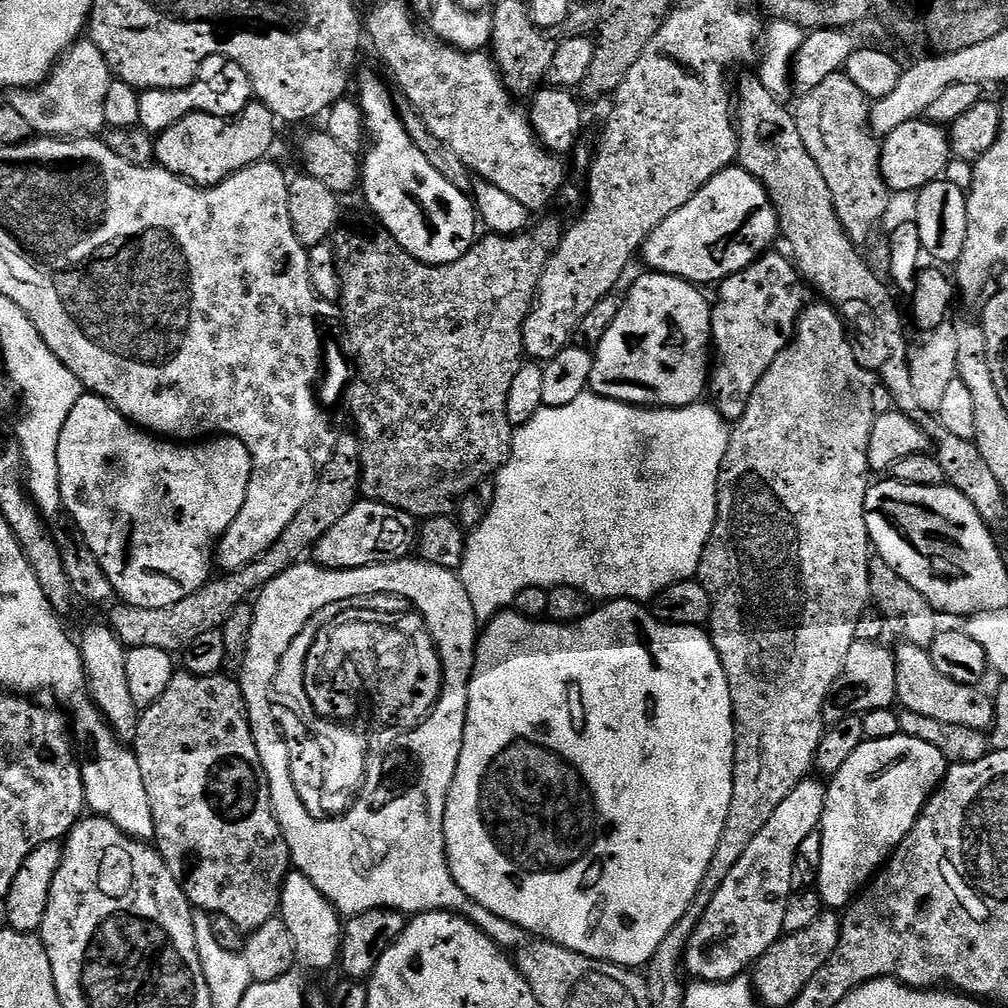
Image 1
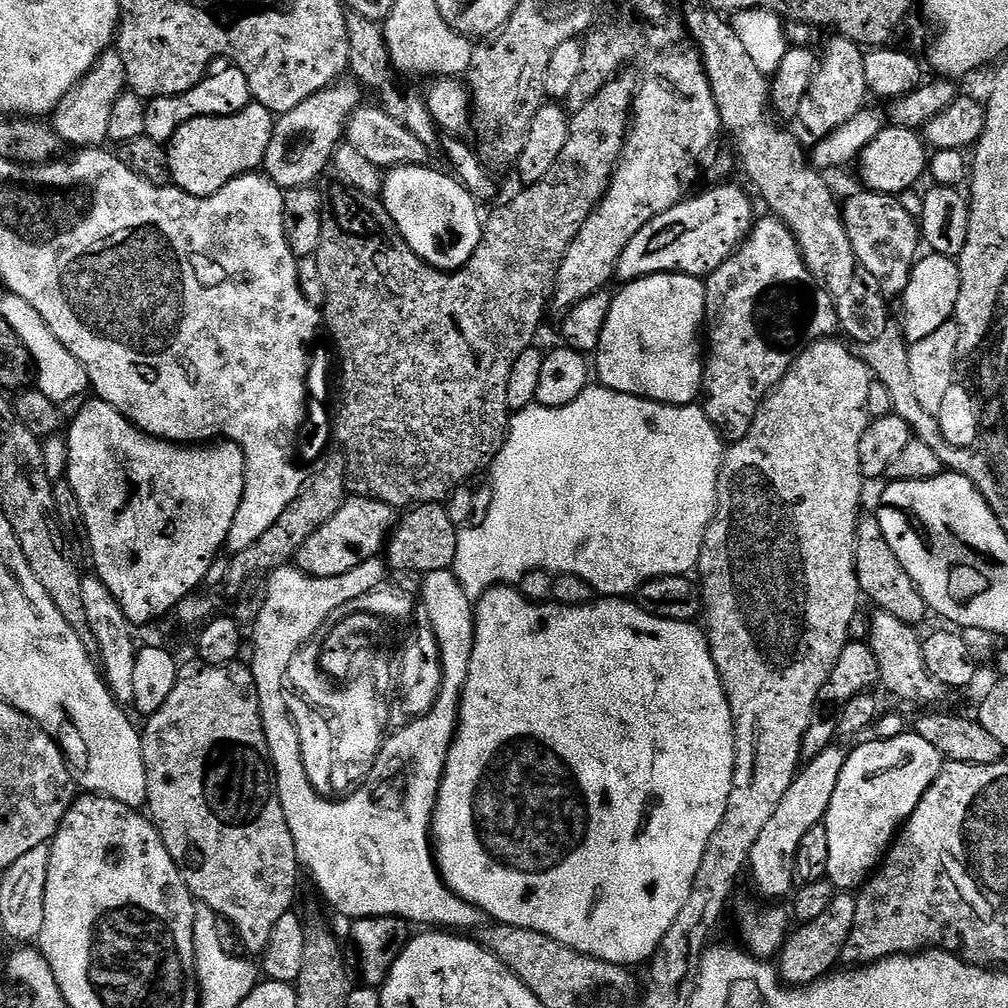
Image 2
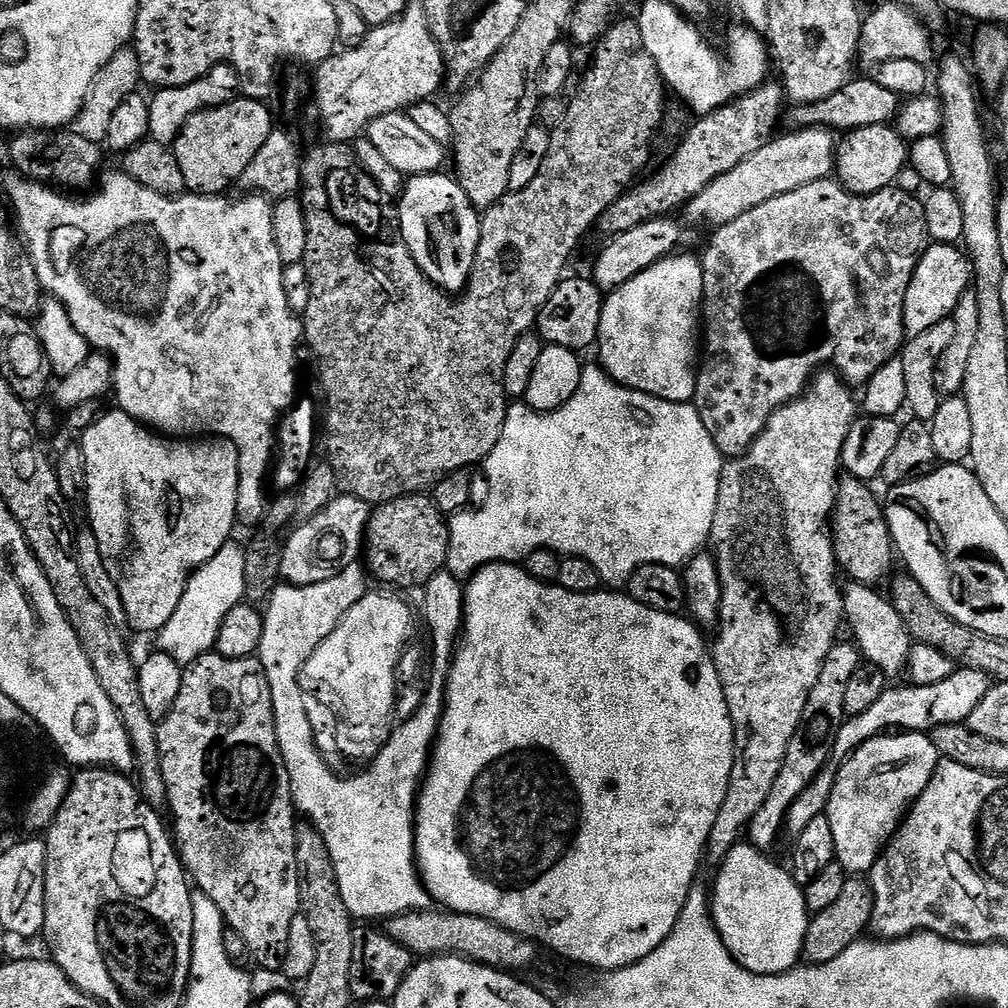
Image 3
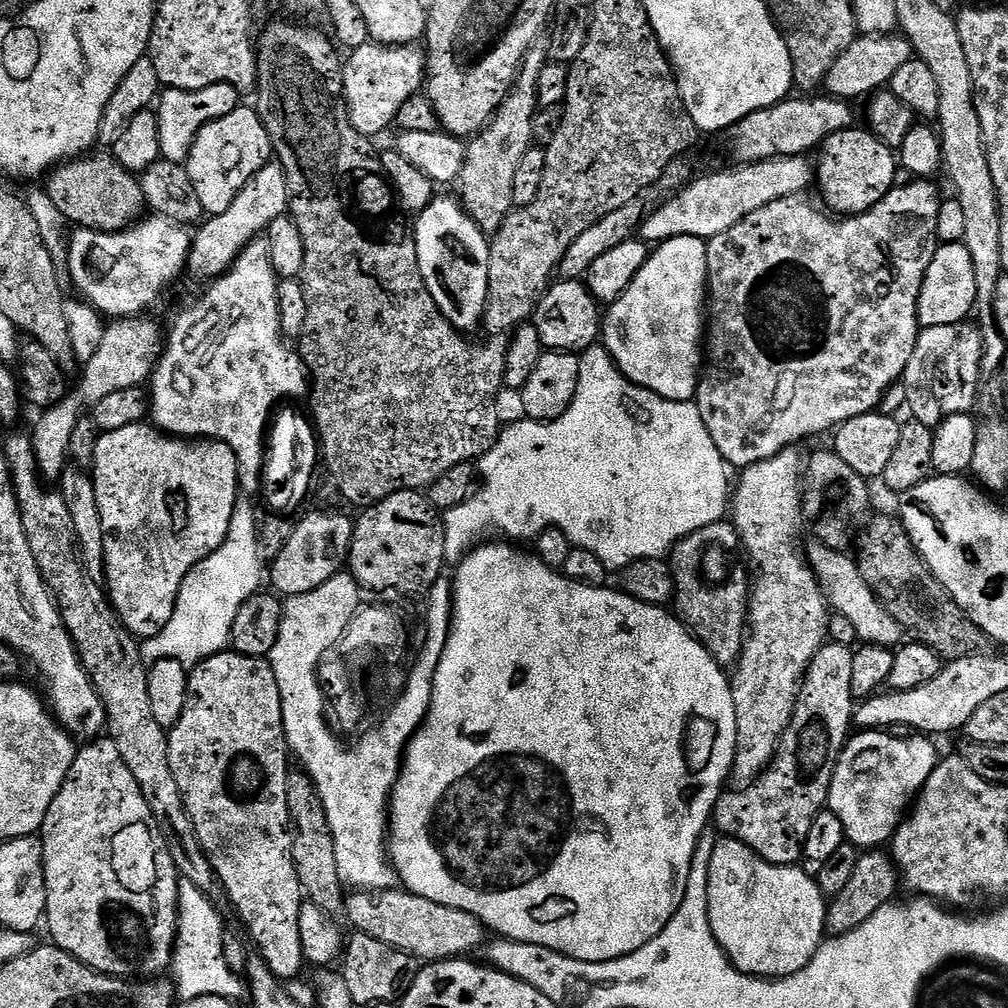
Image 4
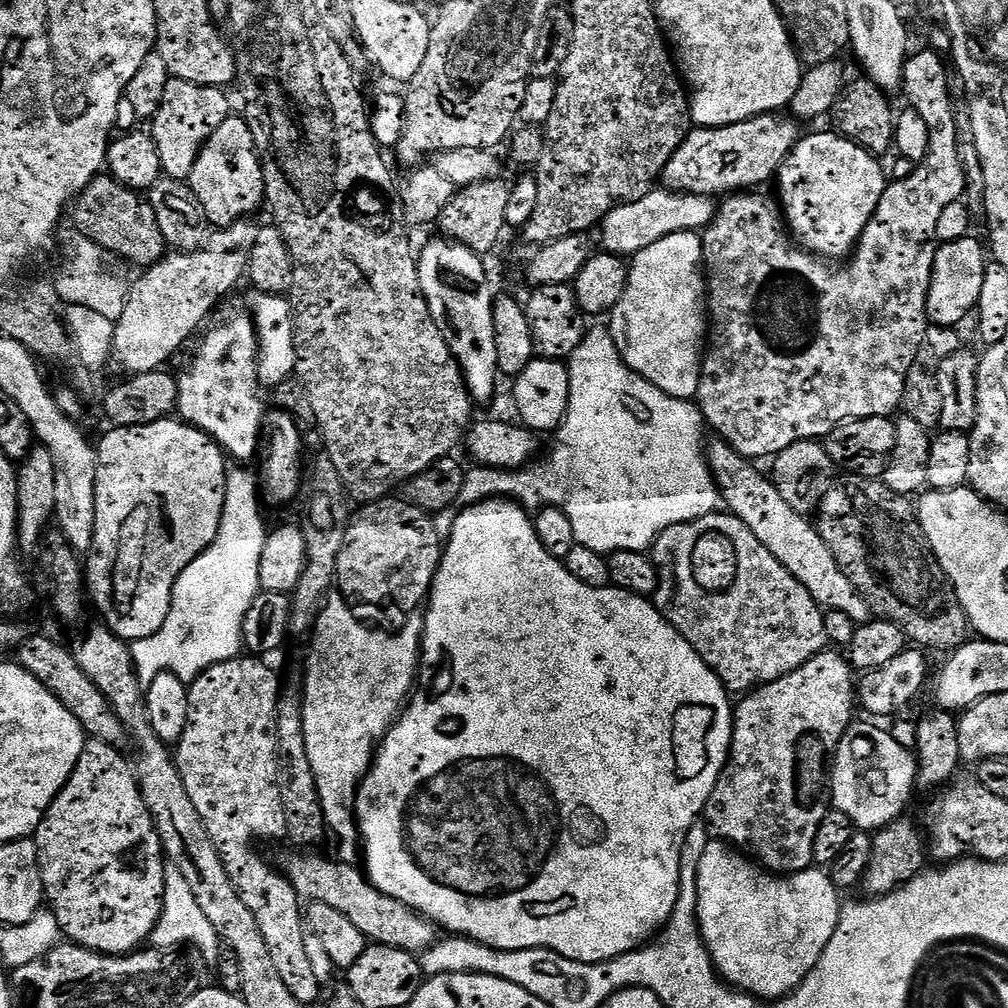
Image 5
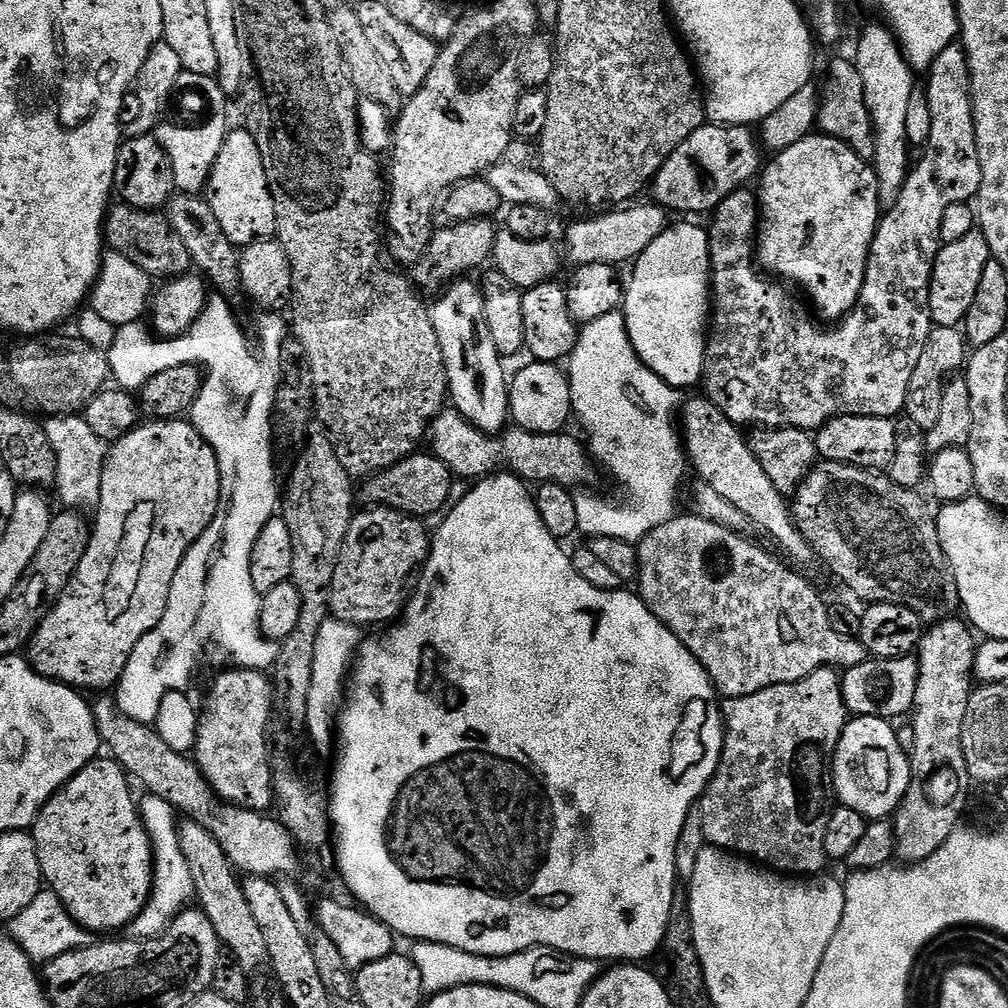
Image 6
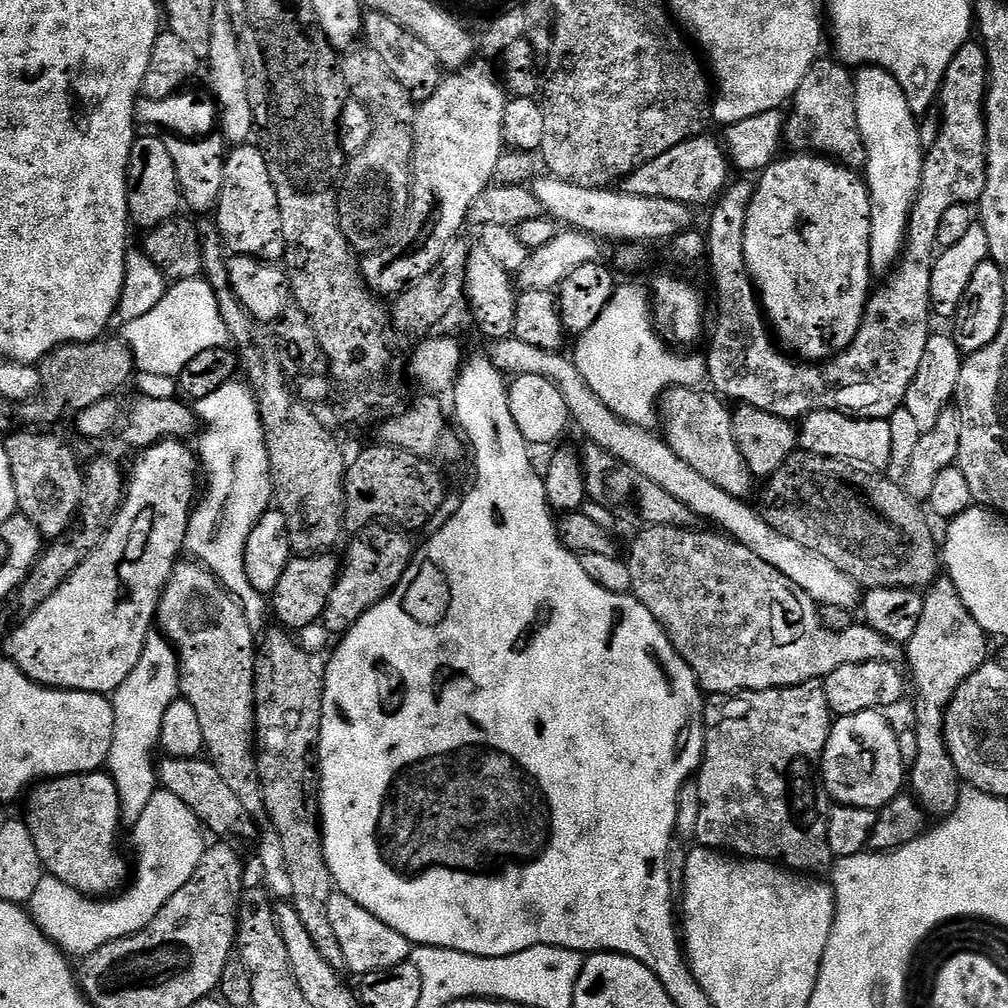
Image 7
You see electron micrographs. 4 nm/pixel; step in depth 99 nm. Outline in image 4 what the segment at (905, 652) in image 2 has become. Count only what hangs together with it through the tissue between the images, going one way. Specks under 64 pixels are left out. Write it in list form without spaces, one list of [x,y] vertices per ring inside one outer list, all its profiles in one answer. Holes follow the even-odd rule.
[[[812,542],[812,545],[807,545],[806,555],[818,578],[824,597],[828,599],[829,609],[854,625],[857,641],[895,649],[905,639],[904,629],[892,617],[890,610],[886,610],[886,606],[876,597],[874,590],[866,586],[866,578],[862,578],[859,563],[853,557],[851,560],[848,552],[839,552],[822,543]]]

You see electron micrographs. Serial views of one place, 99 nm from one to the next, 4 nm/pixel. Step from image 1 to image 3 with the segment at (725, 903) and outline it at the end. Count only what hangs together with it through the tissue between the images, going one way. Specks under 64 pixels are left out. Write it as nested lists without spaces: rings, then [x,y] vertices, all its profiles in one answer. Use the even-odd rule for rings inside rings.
[[[960,666],[954,674],[950,674],[950,678],[945,678],[943,682],[934,682],[934,686],[909,683],[907,687],[888,687],[882,694],[882,698],[878,698],[878,702],[870,706],[870,710],[862,710],[862,714],[845,719],[834,742],[831,762],[818,774],[818,778],[814,778],[814,782],[810,782],[808,789],[798,796],[794,806],[790,806],[786,821],[786,832],[787,835],[790,834],[789,837],[800,836],[802,830],[806,830],[810,822],[814,822],[814,818],[827,813],[830,794],[834,790],[836,781],[837,766],[854,755],[866,741],[891,733],[893,730],[928,734],[932,729],[947,724],[965,723],[970,718],[970,714],[974,714],[974,706],[978,706],[978,702],[982,702],[982,698],[988,692],[990,677],[982,670]]]

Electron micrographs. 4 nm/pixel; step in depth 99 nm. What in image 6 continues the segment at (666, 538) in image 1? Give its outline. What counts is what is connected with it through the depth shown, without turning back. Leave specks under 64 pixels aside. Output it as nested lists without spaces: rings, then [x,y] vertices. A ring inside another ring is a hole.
[[[617,310],[610,314],[602,314],[602,318],[598,318],[594,322],[583,325],[579,329],[576,345],[572,351],[572,355],[566,364],[568,374],[568,385],[570,386],[570,394],[572,395],[572,410],[575,419],[580,419],[582,423],[588,427],[588,440],[586,439],[587,447],[590,449],[590,455],[601,469],[609,468],[612,471],[612,476],[618,483],[624,484],[624,500],[619,504],[616,500],[607,500],[604,496],[584,496],[588,494],[580,494],[576,496],[576,505],[578,506],[578,526],[580,532],[591,534],[593,537],[601,536],[602,538],[616,538],[631,542],[639,542],[643,540],[646,534],[650,534],[658,526],[662,526],[666,521],[677,515],[676,508],[676,491],[680,488],[680,483],[684,480],[684,468],[686,472],[686,453],[682,447],[682,436],[679,431],[668,432],[668,416],[677,415],[678,404],[676,408],[675,396],[678,396],[677,389],[672,388],[666,382],[662,382],[662,378],[658,378],[658,374],[654,374],[654,370],[650,370],[638,358],[638,354],[634,350],[634,346],[628,337],[626,330],[626,322],[624,321],[623,311]]]

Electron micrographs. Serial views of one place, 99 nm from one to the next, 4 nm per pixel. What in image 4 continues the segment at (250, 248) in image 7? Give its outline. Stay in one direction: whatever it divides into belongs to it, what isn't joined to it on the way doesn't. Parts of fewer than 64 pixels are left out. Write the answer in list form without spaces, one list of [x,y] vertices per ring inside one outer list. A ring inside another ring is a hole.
[[[238,107],[230,114],[202,126],[192,143],[186,167],[203,211],[208,216],[226,214],[226,210],[230,210],[230,202],[238,198],[246,182],[250,182],[250,178],[254,178],[254,174],[258,174],[258,170],[262,170],[273,156],[266,126],[262,126],[255,107]]]

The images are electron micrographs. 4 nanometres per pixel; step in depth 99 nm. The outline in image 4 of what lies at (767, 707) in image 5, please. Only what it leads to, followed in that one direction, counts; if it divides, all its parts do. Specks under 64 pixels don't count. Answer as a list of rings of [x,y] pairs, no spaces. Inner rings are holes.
[[[825,643],[808,665],[792,721],[784,731],[768,769],[746,789],[721,792],[712,812],[715,831],[721,837],[750,846],[750,850],[757,852],[768,864],[799,865],[804,855],[806,834],[810,834],[814,818],[825,811],[836,763],[854,728],[854,701],[850,688],[854,675],[852,653],[852,648]]]

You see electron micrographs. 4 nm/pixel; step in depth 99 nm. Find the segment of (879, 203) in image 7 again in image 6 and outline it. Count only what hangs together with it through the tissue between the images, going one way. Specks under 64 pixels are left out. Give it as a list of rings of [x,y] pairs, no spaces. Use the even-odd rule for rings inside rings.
[[[872,24],[860,36],[860,41],[856,44],[856,56],[854,55],[856,69],[862,74],[862,90],[866,90],[866,106],[872,116],[872,127],[876,137],[876,159],[874,167],[876,177],[880,183],[880,198],[885,205],[890,206],[900,193],[900,188],[904,184],[910,171],[910,160],[908,164],[908,135],[906,134],[906,110],[910,110],[910,98],[914,95],[912,88],[912,76],[914,69],[904,56],[904,51],[900,48],[900,41],[896,39],[891,28]]]

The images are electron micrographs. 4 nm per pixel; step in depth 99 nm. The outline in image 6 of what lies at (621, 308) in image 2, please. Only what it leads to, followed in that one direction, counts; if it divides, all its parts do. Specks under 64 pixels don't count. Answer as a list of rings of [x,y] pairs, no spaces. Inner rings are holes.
[[[690,222],[671,223],[665,230],[654,238],[654,242],[650,242],[650,246],[646,246],[646,250],[642,250],[642,254],[637,256],[631,265],[632,277],[627,277],[626,287],[622,292],[622,311],[624,313],[624,321],[626,322],[626,330],[630,342],[634,346],[634,350],[638,354],[638,358],[650,370],[654,370],[654,374],[658,374],[658,378],[662,378],[662,382],[666,382],[670,387],[677,390],[683,388],[692,388],[701,383],[704,378],[704,352],[708,349],[708,333],[710,331],[710,285],[712,282],[712,263],[710,262],[710,246],[708,245],[708,231],[701,225],[692,224]]]

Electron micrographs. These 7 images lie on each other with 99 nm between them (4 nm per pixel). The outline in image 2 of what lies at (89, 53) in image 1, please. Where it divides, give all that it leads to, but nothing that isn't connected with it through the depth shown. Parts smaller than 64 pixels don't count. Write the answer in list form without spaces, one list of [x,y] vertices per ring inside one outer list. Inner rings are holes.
[[[109,50],[101,56],[92,71],[81,80],[80,85],[56,107],[54,127],[67,145],[76,144],[77,149],[95,148],[109,143],[112,130],[112,113],[126,91],[128,74],[119,51]]]

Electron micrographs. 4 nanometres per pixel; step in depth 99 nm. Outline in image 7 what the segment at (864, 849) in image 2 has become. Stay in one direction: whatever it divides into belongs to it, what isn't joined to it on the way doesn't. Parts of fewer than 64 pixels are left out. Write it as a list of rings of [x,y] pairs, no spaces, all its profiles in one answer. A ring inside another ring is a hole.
[[[883,711],[863,712],[853,716],[841,716],[832,725],[832,733],[826,742],[824,758],[820,762],[820,775],[824,778],[824,787],[836,804],[849,804],[863,808],[881,809],[891,800],[901,795],[906,784],[906,765],[900,749],[900,738],[897,729],[888,725]]]

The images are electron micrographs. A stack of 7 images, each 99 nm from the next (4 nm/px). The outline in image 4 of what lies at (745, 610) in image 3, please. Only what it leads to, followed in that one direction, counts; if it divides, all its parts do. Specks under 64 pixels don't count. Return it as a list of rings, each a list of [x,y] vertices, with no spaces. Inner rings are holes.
[[[795,447],[786,448],[774,458],[758,462],[739,473],[740,485],[735,485],[730,500],[730,520],[740,536],[743,551],[748,551],[756,576],[751,577],[748,593],[748,619],[744,648],[730,676],[734,714],[736,715],[736,757],[732,763],[730,784],[743,790],[752,785],[768,769],[776,756],[776,747],[790,726],[800,696],[800,686],[808,665],[820,653],[828,640],[828,599],[820,588],[805,549],[800,548],[800,528],[805,527],[802,503],[802,456]]]

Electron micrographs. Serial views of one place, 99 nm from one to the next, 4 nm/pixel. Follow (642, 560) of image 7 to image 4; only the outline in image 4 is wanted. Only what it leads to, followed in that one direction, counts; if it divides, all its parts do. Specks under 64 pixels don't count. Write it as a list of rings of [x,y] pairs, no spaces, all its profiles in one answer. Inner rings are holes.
[[[721,522],[711,524],[684,540],[676,543],[670,553],[673,582],[675,584],[674,607],[675,615],[688,627],[695,638],[706,651],[721,666],[735,665],[740,659],[740,652],[744,648],[746,635],[746,621],[748,619],[748,593],[750,591],[749,573],[744,573],[740,560],[736,557],[736,548],[741,547],[740,536],[731,523]]]

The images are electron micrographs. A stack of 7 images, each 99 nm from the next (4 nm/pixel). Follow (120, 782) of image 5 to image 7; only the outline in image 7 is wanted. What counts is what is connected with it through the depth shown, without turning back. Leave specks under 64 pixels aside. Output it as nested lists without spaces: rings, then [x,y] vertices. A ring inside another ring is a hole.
[[[104,770],[86,772],[78,776],[57,776],[37,783],[31,792],[26,823],[34,838],[34,846],[38,846],[38,858],[42,858],[45,873],[58,878],[58,882],[66,882],[66,886],[70,886],[83,896],[107,898],[113,895],[125,883],[130,872],[130,864],[129,861],[128,864],[124,861],[122,853],[116,852],[122,813],[118,790],[111,776]]]

